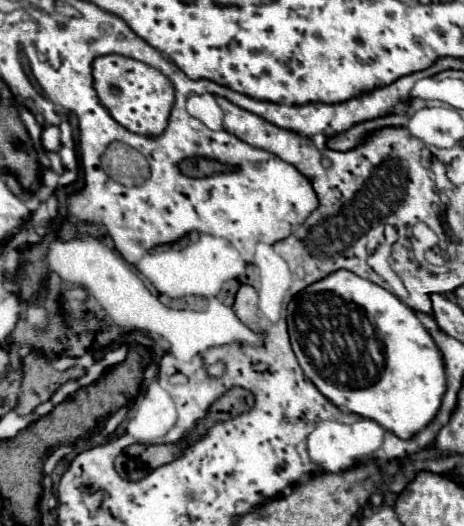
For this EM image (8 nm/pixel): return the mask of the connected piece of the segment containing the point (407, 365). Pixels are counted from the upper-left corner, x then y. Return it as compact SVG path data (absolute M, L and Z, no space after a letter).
M350 270L328 274L292 298L288 304L288 332L304 374L338 408L372 418L398 438L412 438L436 416L446 392L442 354L416 312L378 284L350 274Z

